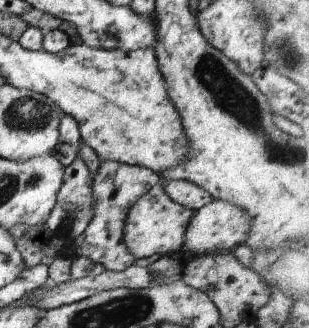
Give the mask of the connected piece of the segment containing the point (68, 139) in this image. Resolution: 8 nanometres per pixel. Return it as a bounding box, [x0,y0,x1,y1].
[53,115,83,166]

